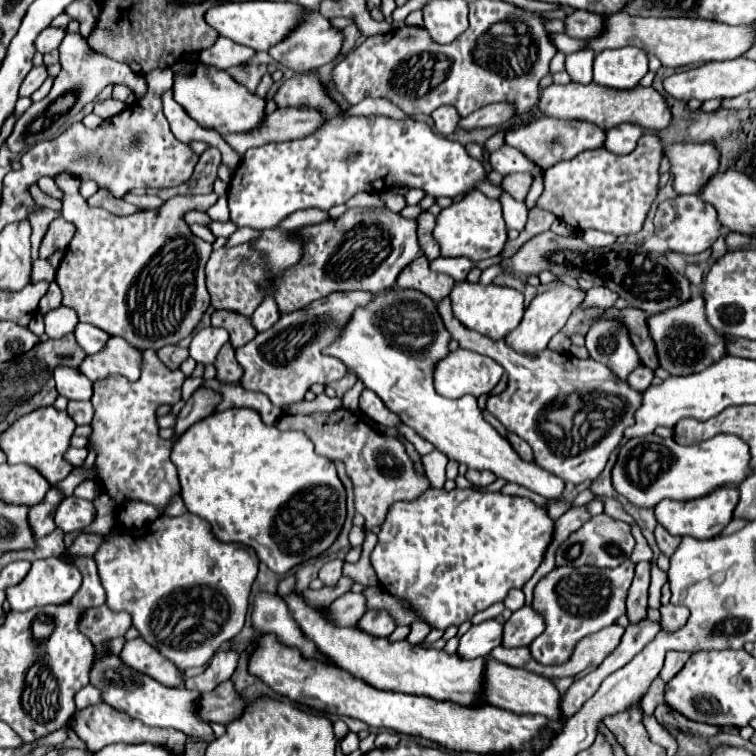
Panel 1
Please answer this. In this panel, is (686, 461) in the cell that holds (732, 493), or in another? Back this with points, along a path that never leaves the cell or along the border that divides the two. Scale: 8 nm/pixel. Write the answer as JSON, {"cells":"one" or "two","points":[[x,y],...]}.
{"cells":"two","points":[[654,509],[662,500],[665,499],[679,501],[701,499],[705,495],[711,494],[713,491],[715,491],[716,488],[736,486]]}

